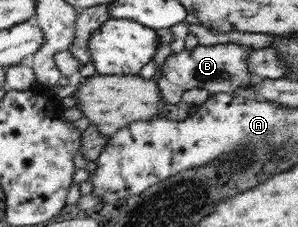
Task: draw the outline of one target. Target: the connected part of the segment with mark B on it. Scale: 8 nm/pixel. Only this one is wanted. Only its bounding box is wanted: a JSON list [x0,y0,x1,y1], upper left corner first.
[157,43,262,104]

